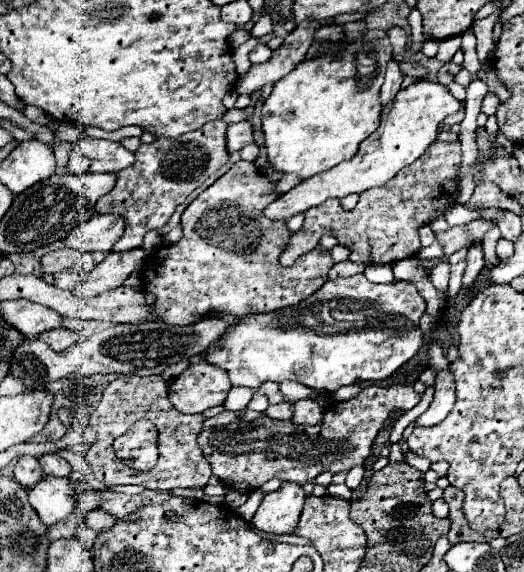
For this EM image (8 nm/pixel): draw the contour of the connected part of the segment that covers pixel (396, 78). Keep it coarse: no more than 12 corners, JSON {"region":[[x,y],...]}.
{"region":[[398,61],[388,63],[384,85],[380,89],[382,107],[402,89]]}

